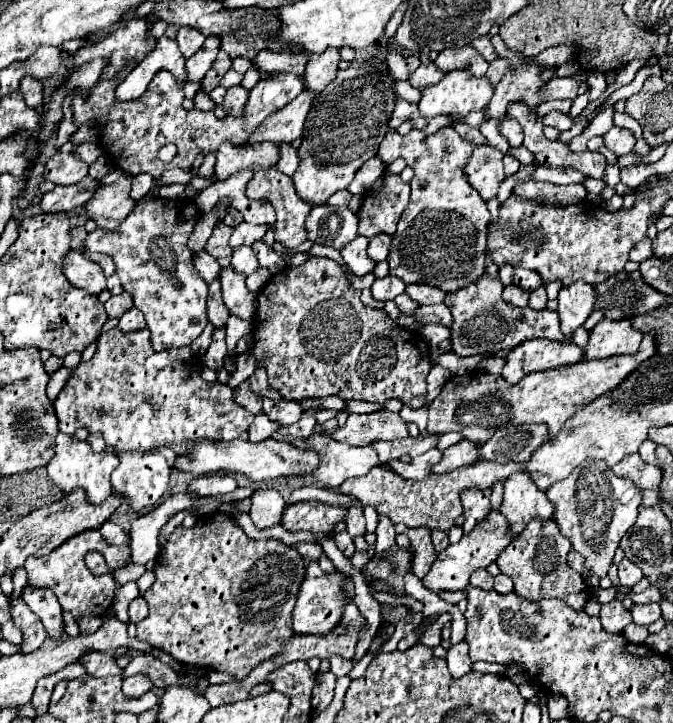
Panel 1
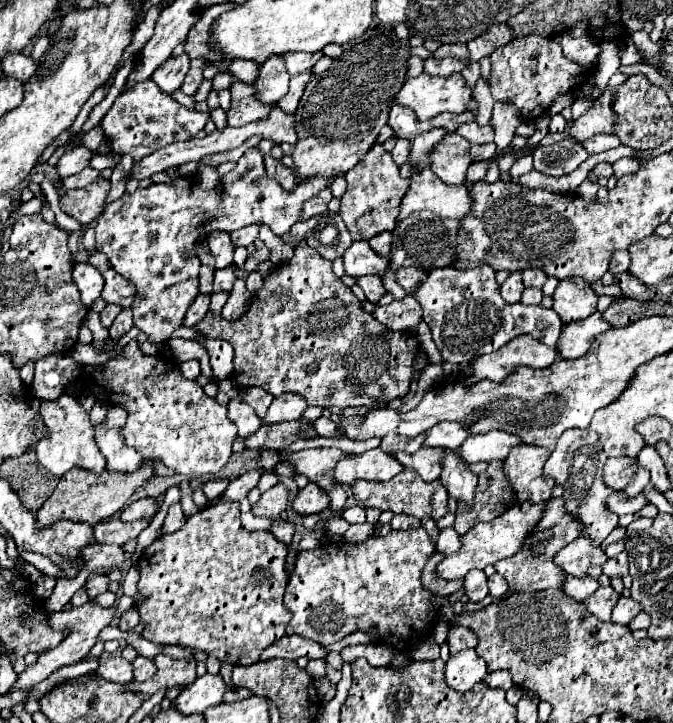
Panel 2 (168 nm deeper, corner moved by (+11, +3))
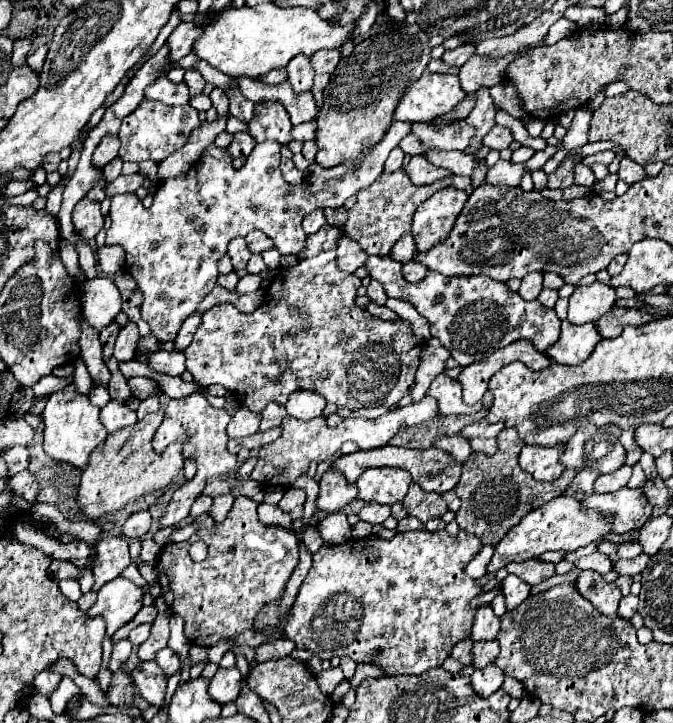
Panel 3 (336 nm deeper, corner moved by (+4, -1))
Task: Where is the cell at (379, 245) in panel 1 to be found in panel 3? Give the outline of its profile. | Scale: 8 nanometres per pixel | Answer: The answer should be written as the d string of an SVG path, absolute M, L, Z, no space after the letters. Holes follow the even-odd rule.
M407 232L407 234L403 234L399 240L397 240L397 244L395 244L395 248L391 250L391 258L393 260L397 260L397 262L401 262L401 264L405 264L405 262L409 262L409 260L413 260L413 256L417 254L417 248L415 248L415 240L413 240L413 236Z

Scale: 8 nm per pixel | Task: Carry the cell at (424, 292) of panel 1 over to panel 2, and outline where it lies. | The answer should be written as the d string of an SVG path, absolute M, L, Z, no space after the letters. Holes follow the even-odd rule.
M400 268L400 272L396 272L396 282L406 290L406 294L414 296L416 288L428 278L428 272L424 272L422 268Z

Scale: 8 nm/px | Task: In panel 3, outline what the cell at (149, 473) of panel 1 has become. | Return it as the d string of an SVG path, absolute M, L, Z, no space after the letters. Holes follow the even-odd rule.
M109 400L103 408L101 408L101 422L107 428L107 432L117 432L125 426L133 426L137 422L137 414L123 402L117 400Z

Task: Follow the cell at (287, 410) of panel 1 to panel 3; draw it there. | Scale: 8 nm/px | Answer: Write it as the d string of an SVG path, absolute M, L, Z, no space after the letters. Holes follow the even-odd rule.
M299 390L299 392L293 392L287 400L287 414L293 416L293 418L299 418L299 420L311 420L311 418L317 418L323 414L323 408L325 408L327 400L313 392L313 390Z

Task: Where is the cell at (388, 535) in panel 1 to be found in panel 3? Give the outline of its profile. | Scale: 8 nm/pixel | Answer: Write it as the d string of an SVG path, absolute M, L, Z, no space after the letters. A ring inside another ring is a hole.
M369 502L365 504L359 514L357 514L361 520L369 522L369 524L381 524L385 522L389 516L391 516L391 506L381 506L381 504L375 504L375 502Z

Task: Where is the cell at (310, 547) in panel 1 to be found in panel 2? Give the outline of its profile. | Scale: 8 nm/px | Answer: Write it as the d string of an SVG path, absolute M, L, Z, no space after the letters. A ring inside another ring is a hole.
M280 520L280 524L272 526L270 532L276 536L276 540L280 540L286 546L290 546L292 538L294 538L294 524L288 522L288 520Z

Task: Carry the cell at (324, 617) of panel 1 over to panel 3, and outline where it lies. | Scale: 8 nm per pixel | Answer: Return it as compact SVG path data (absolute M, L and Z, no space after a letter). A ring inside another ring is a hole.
M425 528L423 530L415 530L415 532L397 534L393 540L383 540L379 536L367 536L367 538L361 538L361 540L353 538L351 544L349 542L343 542L343 544L323 544L313 554L313 566L311 566L307 578L303 580L303 584L299 588L295 604L293 604L291 612L289 612L289 620L283 626L283 636L289 638L291 642L295 642L297 648L307 648L307 650L315 652L321 660L331 660L333 656L337 656L337 658L349 656L357 664L365 662L365 664L379 666L387 676L423 674L429 668L443 666L443 660L451 656L453 646L457 642L463 642L463 640L467 640L471 636L471 626L473 626L473 618L475 618L475 612L477 612L477 608L471 608L471 600L475 596L483 594L483 586L477 584L477 580L471 578L471 576L467 576L463 570L475 558L475 554L481 548L483 548L483 542L475 534L469 534L469 532L463 532L463 530L459 530L457 536L449 536L445 530L431 534Z

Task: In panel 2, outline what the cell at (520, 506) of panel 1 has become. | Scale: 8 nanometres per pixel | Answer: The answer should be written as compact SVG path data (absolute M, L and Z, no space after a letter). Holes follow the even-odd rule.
M518 444L504 460L504 476L516 494L516 502L542 504L552 498L552 480L542 478L542 466L550 450Z

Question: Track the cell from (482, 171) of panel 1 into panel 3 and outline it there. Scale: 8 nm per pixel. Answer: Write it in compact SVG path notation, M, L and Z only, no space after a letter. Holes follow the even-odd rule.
M413 156L409 160L407 166L403 166L405 174L409 176L409 180L417 186L425 186L425 184L433 184L435 180L447 178L451 176L445 168L435 168L433 164L427 164L427 160L423 160L423 156Z

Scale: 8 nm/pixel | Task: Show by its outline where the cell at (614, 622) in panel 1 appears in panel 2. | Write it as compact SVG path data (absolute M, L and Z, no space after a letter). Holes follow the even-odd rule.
M606 586L606 588L598 588L588 600L586 600L586 608L590 614L594 614L598 620L602 622L608 622L610 620L610 612L612 608L616 606L620 594L612 588L612 586Z

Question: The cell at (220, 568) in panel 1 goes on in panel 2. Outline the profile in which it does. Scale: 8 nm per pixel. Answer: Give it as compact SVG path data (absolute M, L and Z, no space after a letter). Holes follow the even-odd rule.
M218 502L214 506L206 506L200 512L192 514L186 524L176 530L176 532L168 532L162 534L160 538L156 538L140 556L138 560L138 572L140 572L140 580L138 580L138 598L136 598L136 610L140 612L140 624L144 624L142 630L142 638L156 642L156 644L180 644L180 646L188 646L194 650L202 650L208 656L218 658L222 664L228 662L232 666L238 664L238 660L242 658L250 658L252 662L258 662L260 652L264 648L268 648L270 644L274 644L280 636L286 634L286 626L290 622L290 612L284 608L282 604L282 596L288 584L288 574L286 574L286 556L288 556L288 546L280 544L272 532L248 532L242 528L240 524L240 508L236 502Z

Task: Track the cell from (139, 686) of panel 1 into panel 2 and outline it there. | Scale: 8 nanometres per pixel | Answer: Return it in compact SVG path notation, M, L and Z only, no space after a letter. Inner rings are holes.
M138 656L138 658L132 662L132 670L134 670L134 682L144 682L144 680L152 678L152 676L154 676L152 658Z

